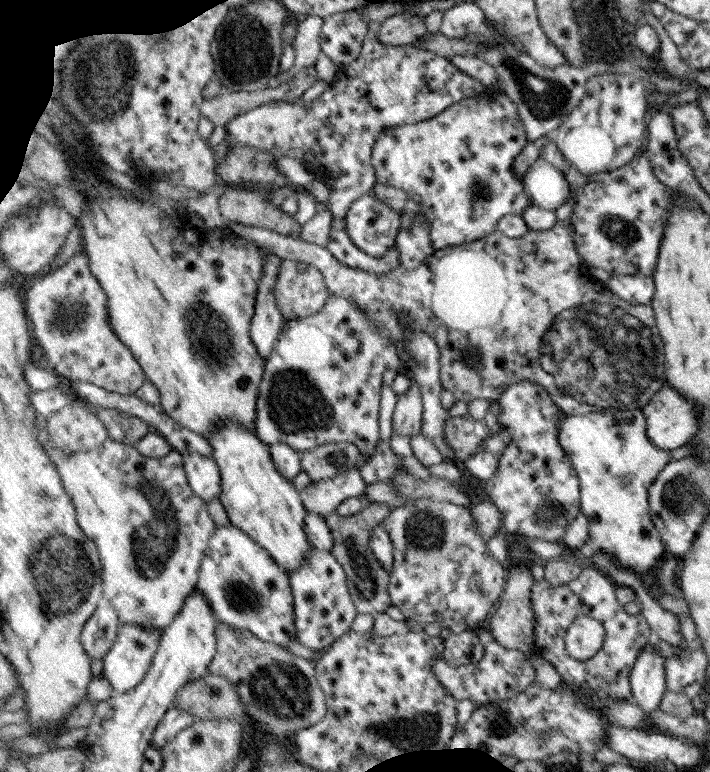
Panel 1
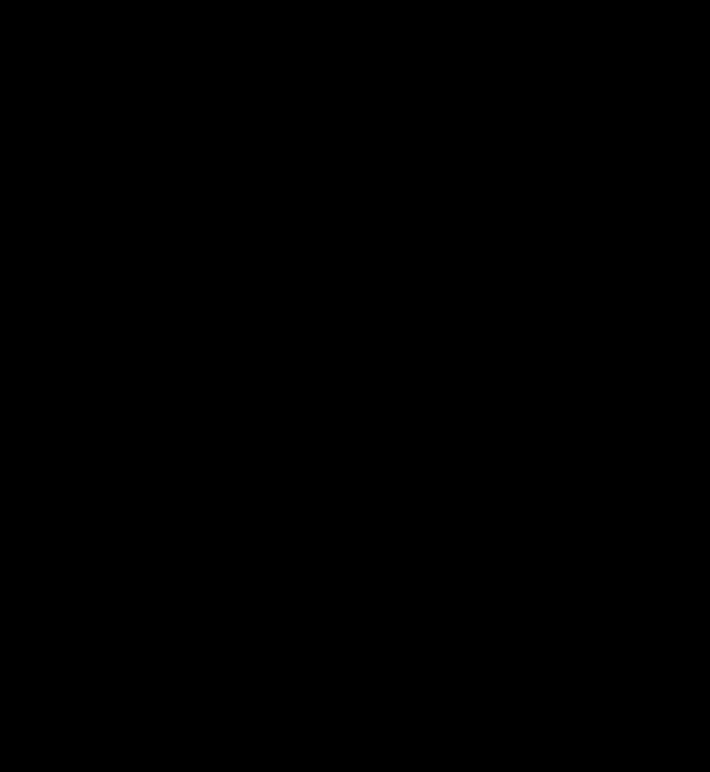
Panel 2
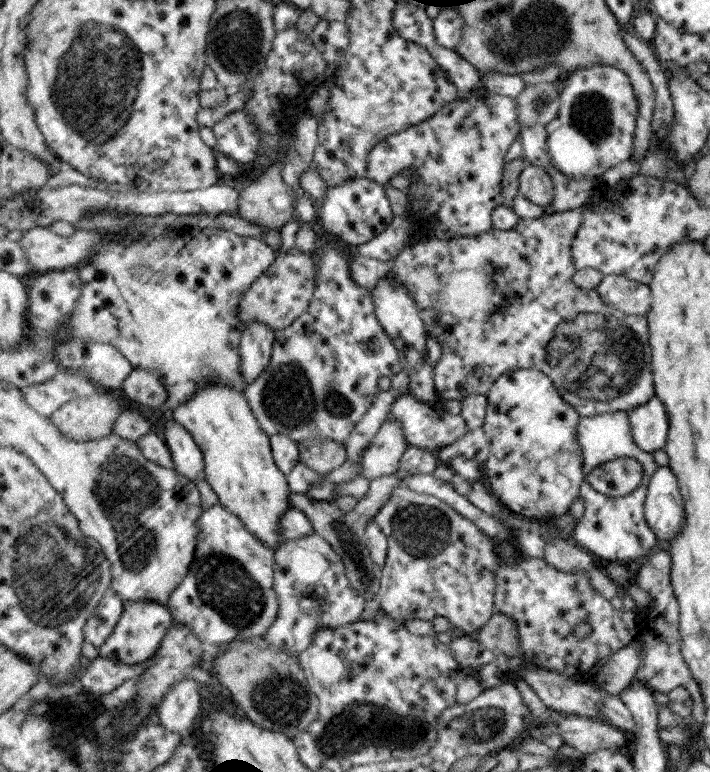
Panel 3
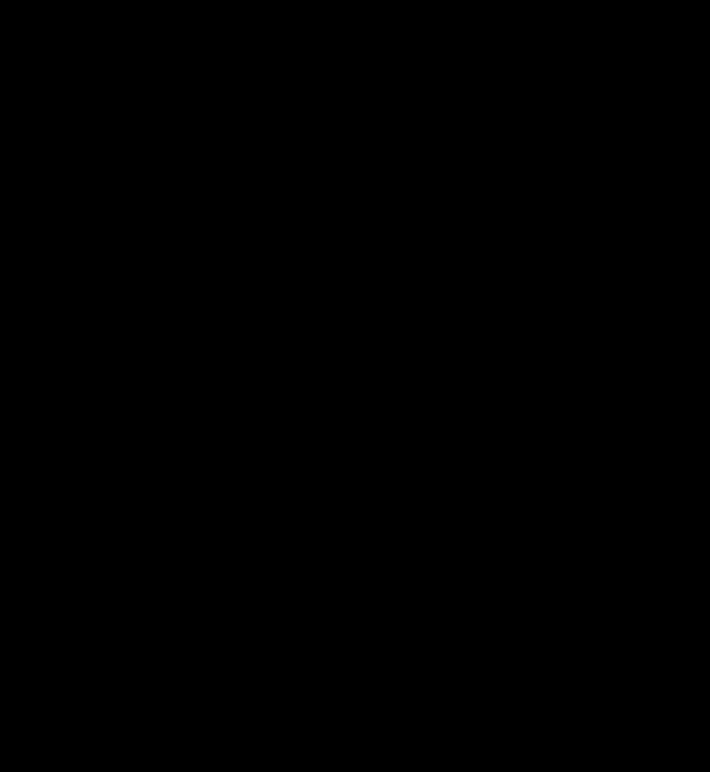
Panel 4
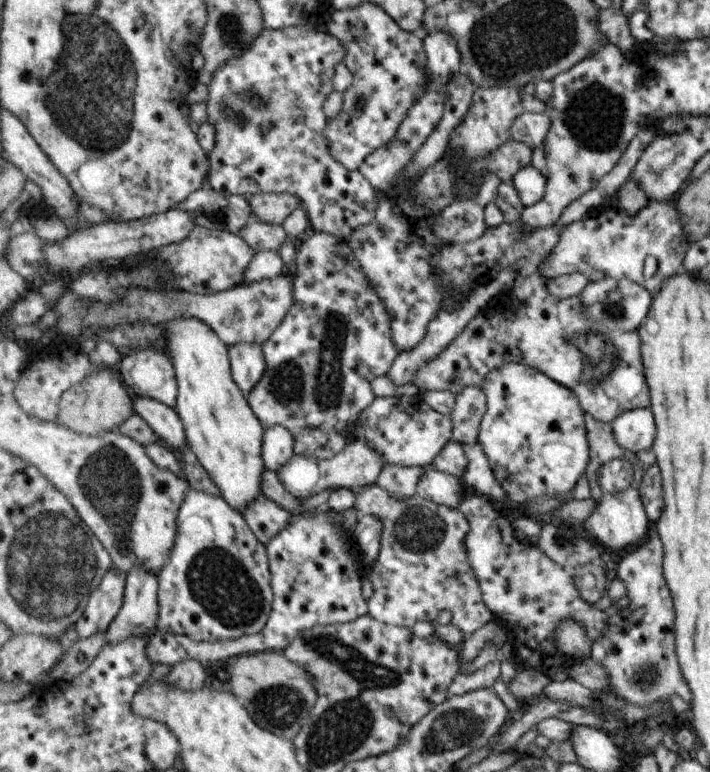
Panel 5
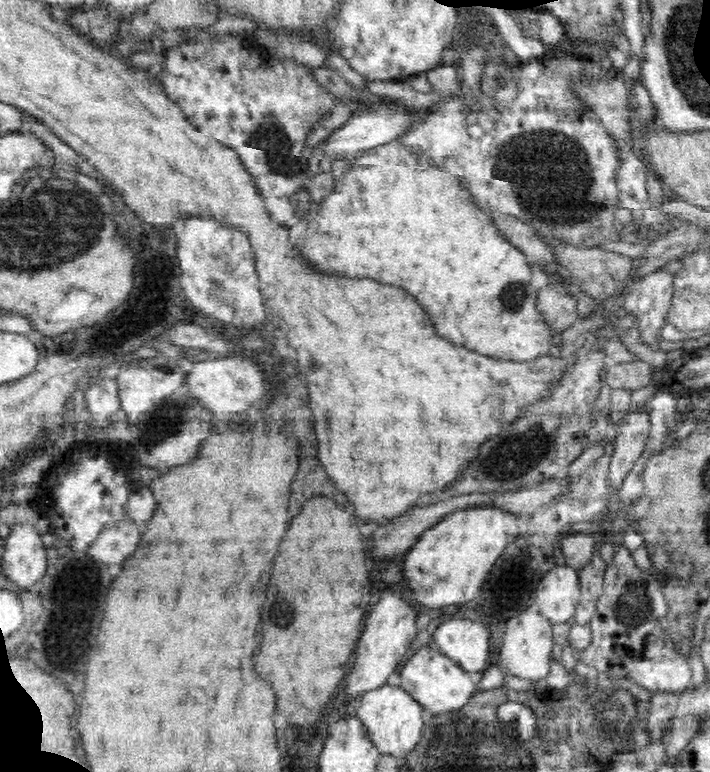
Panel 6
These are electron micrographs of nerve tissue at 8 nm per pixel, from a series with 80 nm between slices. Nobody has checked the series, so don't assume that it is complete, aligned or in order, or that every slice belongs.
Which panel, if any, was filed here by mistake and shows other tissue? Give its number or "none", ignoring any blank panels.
6

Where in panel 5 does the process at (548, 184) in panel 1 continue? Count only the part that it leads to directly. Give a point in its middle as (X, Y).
(532, 185)

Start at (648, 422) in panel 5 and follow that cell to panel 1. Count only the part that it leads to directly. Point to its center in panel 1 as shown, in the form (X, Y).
(670, 422)

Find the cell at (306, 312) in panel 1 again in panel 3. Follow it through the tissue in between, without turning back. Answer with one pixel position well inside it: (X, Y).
(280, 298)

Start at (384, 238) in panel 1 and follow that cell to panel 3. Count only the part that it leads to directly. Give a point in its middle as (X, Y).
(359, 212)

